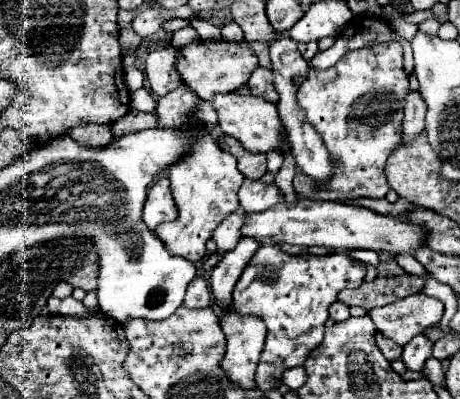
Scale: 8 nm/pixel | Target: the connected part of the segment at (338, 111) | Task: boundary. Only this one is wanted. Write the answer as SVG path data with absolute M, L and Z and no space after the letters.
M399 41L351 51L329 69L311 69L297 91L297 103L323 137L333 159L333 175L327 181L315 181L319 191L335 191L347 199L385 197L389 189L383 169L391 149L401 141L403 93L407 89L409 81L403 71L403 47Z

